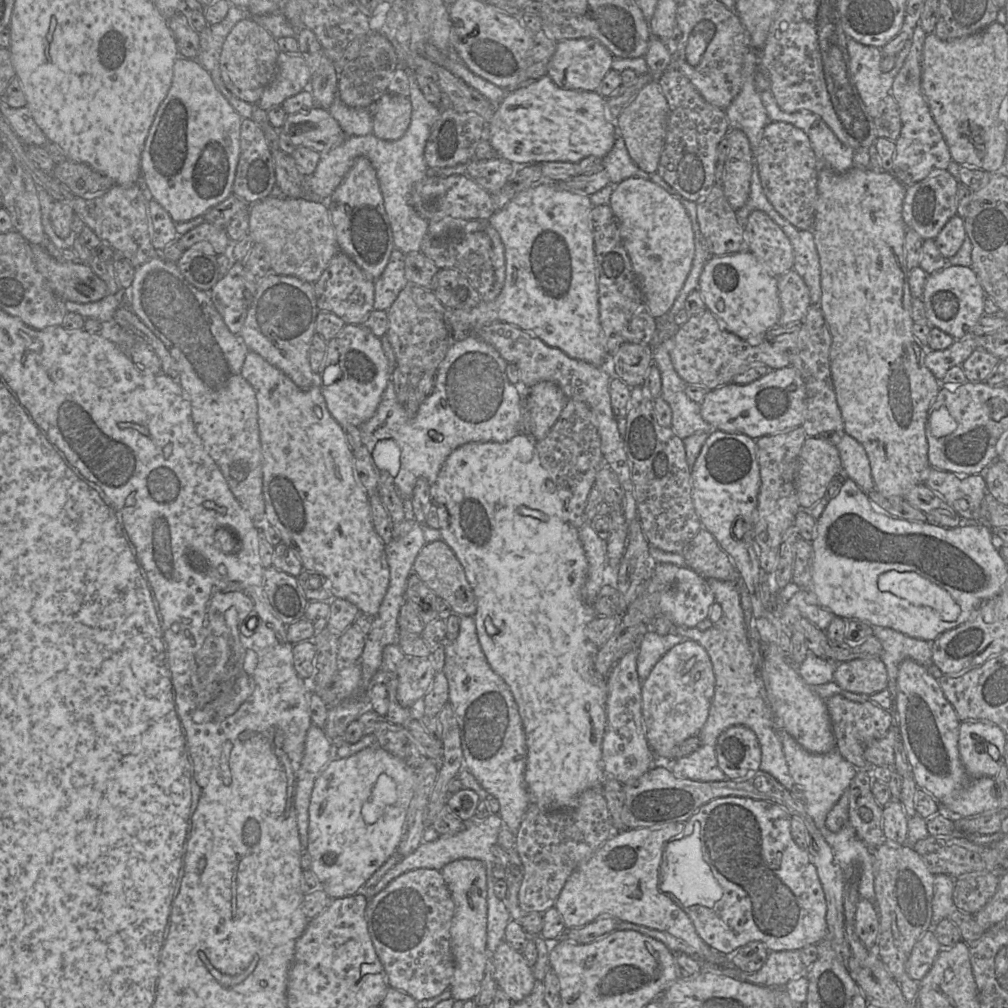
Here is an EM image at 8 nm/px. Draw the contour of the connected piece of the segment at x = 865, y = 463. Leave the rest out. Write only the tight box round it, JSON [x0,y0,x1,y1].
[836,434,875,494]

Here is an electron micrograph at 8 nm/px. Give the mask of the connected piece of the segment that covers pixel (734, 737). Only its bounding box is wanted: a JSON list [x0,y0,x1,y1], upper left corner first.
[715,725,761,780]

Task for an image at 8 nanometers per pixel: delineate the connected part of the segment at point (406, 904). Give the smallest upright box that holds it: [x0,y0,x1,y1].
[366,868,455,1002]

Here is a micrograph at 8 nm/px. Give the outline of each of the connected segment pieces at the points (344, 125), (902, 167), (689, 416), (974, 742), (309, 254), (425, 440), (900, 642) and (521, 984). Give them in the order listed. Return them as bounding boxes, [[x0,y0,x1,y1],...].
[[327,89,373,136],[890,25,952,186],[653,341,714,439],[958,720,1007,778],[248,194,340,284],[358,334,524,499],[874,628,933,705],[491,940,536,1003]]

